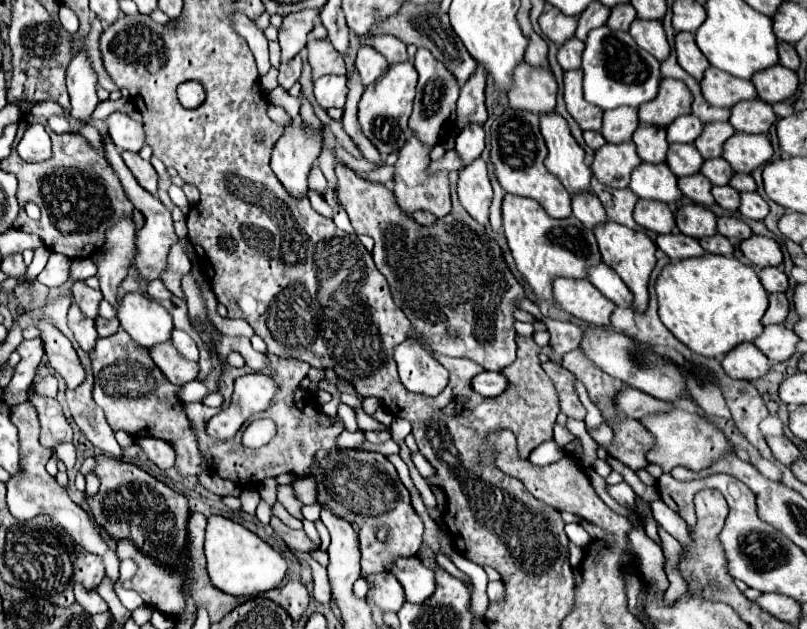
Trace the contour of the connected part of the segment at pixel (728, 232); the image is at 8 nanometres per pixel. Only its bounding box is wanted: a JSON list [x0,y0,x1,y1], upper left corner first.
[718,216,752,240]

